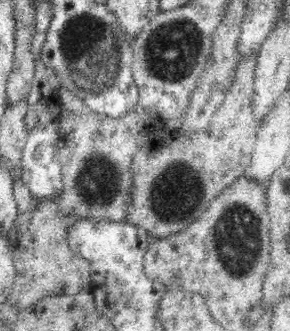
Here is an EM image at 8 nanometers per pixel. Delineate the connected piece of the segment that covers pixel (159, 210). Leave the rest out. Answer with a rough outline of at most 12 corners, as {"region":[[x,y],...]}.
{"region":[[256,52],[208,131],[156,141],[144,107],[128,223],[182,232],[246,171]]}

